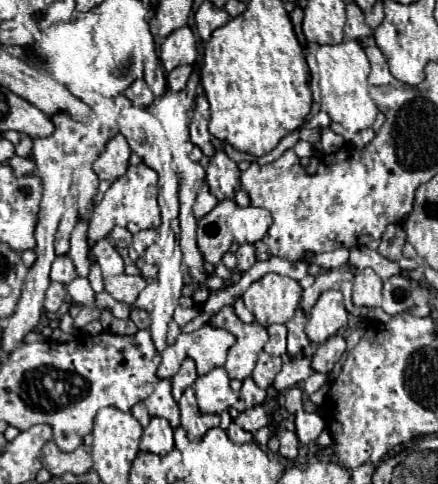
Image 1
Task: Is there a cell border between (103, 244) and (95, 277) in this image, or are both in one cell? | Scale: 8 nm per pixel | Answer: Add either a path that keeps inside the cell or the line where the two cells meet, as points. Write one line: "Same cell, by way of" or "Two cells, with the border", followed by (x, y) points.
Two cells, with the border (94, 260), (96, 260), (100, 264), (104, 279)

